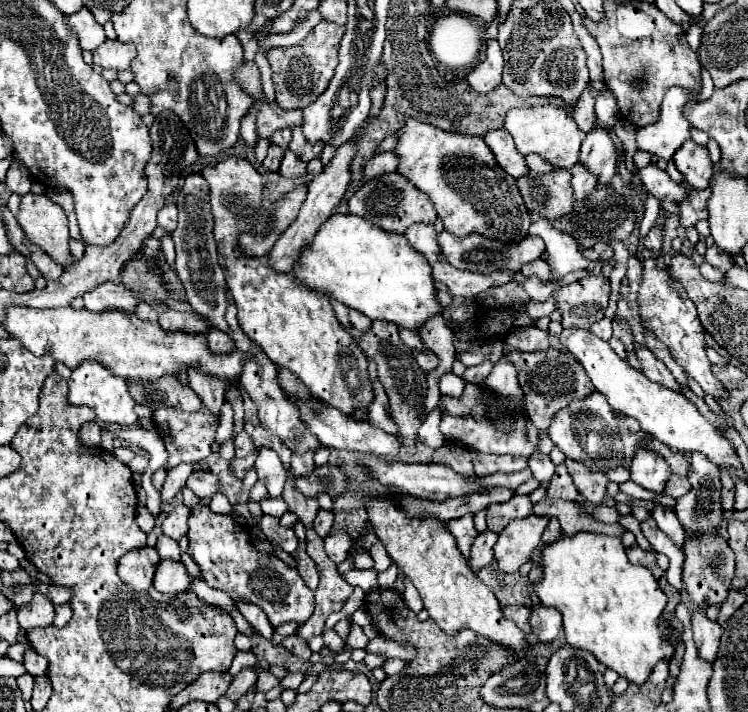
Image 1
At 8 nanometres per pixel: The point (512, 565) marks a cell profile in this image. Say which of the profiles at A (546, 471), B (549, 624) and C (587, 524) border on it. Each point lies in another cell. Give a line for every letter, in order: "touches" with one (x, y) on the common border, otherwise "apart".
A: apart
B: apart
C: touches (541, 514)

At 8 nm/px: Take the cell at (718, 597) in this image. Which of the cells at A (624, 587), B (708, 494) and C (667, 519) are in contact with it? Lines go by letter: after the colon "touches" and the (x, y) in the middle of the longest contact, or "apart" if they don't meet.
A: apart
B: touches (702, 534)
C: touches (683, 542)

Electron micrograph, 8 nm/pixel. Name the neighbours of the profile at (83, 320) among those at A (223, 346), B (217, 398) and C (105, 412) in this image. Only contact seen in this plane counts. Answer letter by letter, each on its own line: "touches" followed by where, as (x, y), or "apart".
A: touches (212, 351)
B: touches (208, 374)
C: touches (103, 367)

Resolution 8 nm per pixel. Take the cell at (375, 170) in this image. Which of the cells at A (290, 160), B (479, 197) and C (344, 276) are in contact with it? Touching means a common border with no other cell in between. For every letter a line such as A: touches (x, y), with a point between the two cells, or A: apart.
A: apart
B: touches (397, 159)
C: apart

